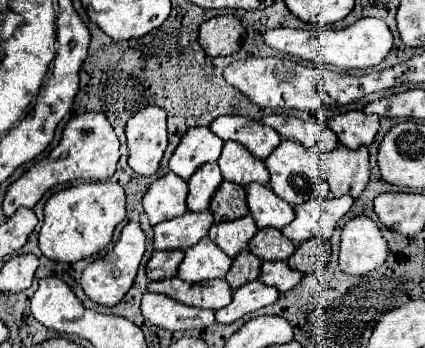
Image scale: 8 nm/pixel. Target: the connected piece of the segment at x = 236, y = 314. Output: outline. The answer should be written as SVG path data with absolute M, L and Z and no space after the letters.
M259 279L251 281L243 287L235 289L231 305L227 305L215 313L217 323L233 323L247 313L253 313L265 305L275 303L277 297L279 297L279 291L275 287L269 287L269 285L261 283Z

